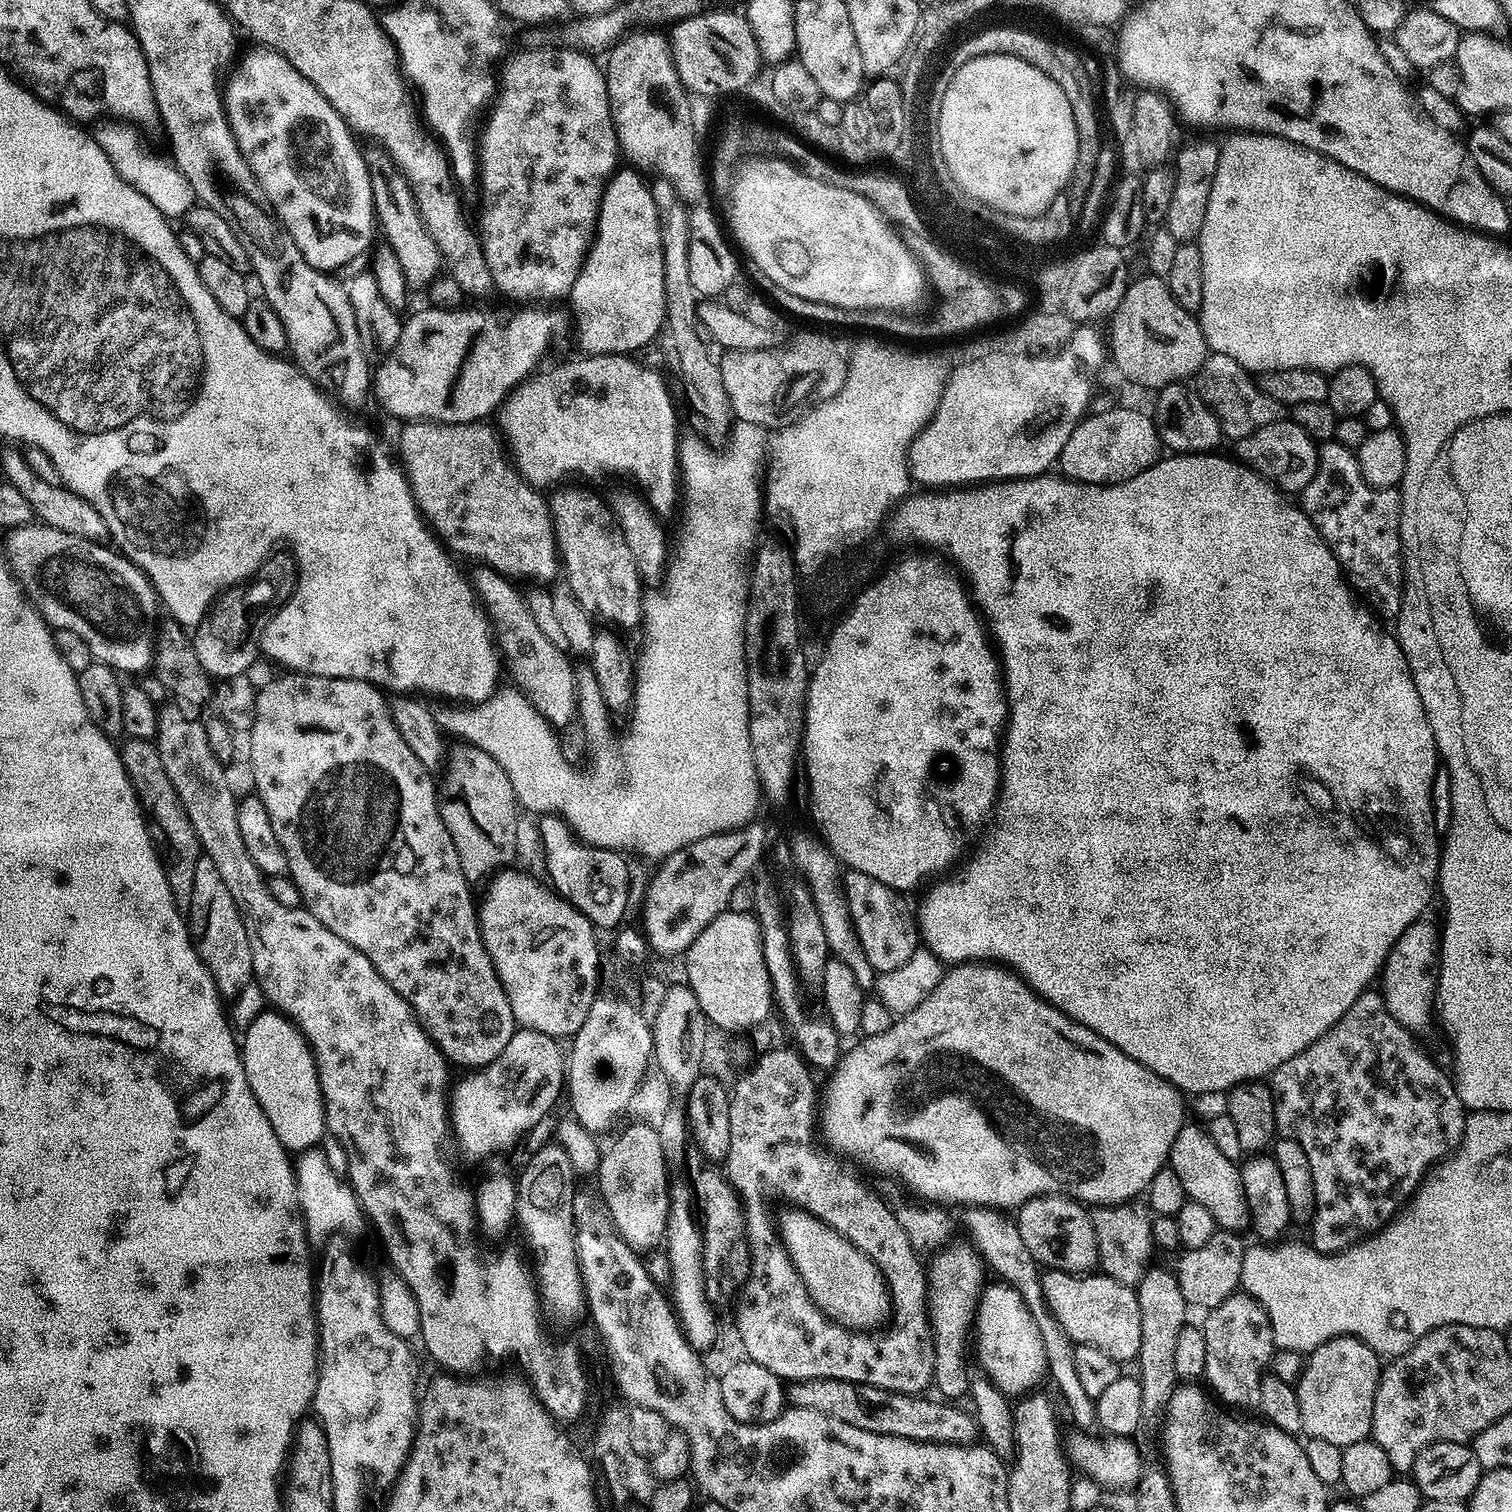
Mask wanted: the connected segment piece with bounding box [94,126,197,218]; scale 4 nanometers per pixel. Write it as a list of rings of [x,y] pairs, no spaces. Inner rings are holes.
[[[112,127],[116,128],[95,129],[94,135],[98,146],[102,146],[106,158],[110,158],[114,170],[118,170],[122,182],[130,182],[130,186],[134,190],[138,190],[138,194],[142,194],[142,198],[147,198],[150,201],[150,206],[158,206],[158,210],[163,216],[169,218],[185,217],[192,205],[197,203],[197,199],[183,172],[177,169],[175,165],[171,163],[168,165],[162,159],[147,152],[139,144],[139,134],[141,135],[141,133],[135,127]]]

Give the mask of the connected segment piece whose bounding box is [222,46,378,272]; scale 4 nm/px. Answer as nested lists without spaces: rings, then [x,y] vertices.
[[[252,46],[252,49],[241,58],[236,64],[236,69],[228,76],[228,85],[223,85],[222,101],[224,104],[224,117],[228,120],[228,126],[236,140],[237,147],[240,148],[240,154],[244,161],[248,163],[254,178],[256,179],[257,189],[269,200],[271,211],[277,220],[283,224],[284,229],[294,238],[298,250],[302,250],[302,258],[310,262],[310,266],[319,268],[321,271],[338,270],[341,265],[351,260],[359,261],[360,255],[367,253],[373,247],[373,232],[377,229],[376,212],[372,209],[372,191],[370,190],[370,174],[366,170],[364,161],[364,152],[359,148],[357,137],[354,135],[348,123],[336,113],[334,106],[326,102],[326,98],[317,90],[313,84],[298,70],[280,52],[275,52],[272,48],[263,46]]]

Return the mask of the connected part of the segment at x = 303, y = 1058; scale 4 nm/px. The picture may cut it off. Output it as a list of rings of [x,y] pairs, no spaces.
[[[267,1011],[253,1018],[244,1036],[242,1032],[246,1082],[250,1082],[250,1090],[254,1098],[258,1098],[258,1106],[262,1106],[284,1149],[299,1154],[306,1148],[319,1145],[320,1139],[326,1136],[324,1099],[320,1093],[316,1063],[300,1029],[279,1012]]]

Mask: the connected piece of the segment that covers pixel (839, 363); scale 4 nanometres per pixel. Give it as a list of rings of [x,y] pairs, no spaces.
[[[800,332],[797,336],[792,336],[788,340],[788,344],[780,344],[777,348],[772,348],[773,346],[763,346],[754,349],[738,349],[733,348],[731,350],[725,351],[723,353],[724,357],[719,357],[718,363],[721,370],[722,385],[725,386],[725,394],[728,399],[727,407],[732,410],[733,417],[736,420],[741,420],[742,422],[754,422],[760,425],[766,430],[775,429],[777,426],[787,426],[800,419],[802,415],[802,407],[800,408],[800,392],[804,395],[805,405],[815,406],[820,404],[824,400],[829,400],[831,396],[836,396],[838,390],[842,390],[842,386],[846,382],[846,374],[848,373],[848,356],[845,353],[840,353],[840,348],[827,336],[824,332]]]

